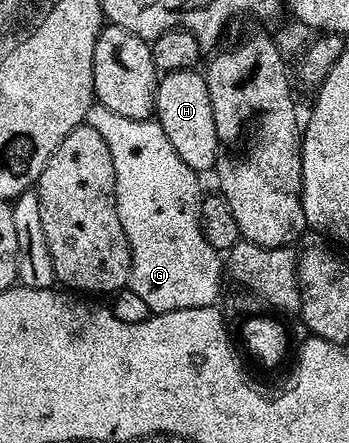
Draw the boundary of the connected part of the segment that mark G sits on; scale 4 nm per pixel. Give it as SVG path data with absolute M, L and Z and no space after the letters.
M94 102L86 122L98 130L98 134L102 134L106 146L110 146L110 158L114 158L116 209L132 251L130 286L134 294L146 301L152 314L213 307L220 296L222 256L214 250L214 246L210 246L210 242L206 242L200 229L201 177L190 166L186 166L182 158L178 158L178 150L170 146L170 138L166 138L166 130L162 130L159 119L122 118L122 114L114 114L114 110L106 110L106 106Z

